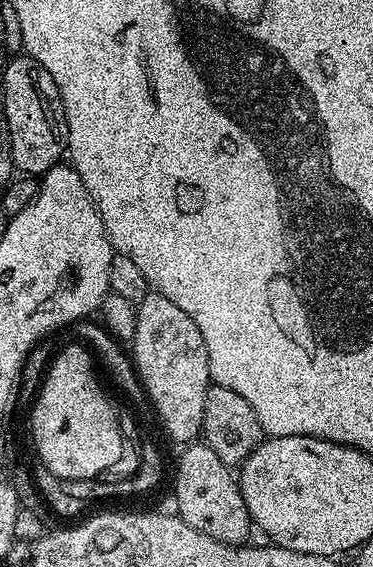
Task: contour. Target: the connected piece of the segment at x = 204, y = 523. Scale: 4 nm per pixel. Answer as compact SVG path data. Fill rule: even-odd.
M192 443L183 451L180 462L176 465L176 509L175 512L185 521L190 523L202 535L210 535L227 545L243 545L249 540L248 532L253 532L252 517L248 513L246 503L242 499L239 480L234 476L233 470L210 447L203 443Z

